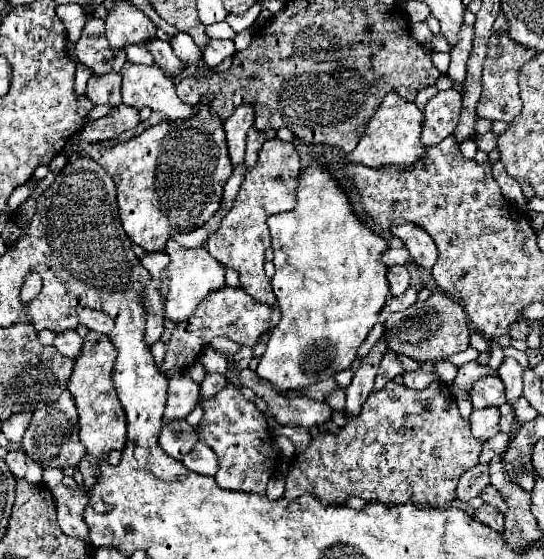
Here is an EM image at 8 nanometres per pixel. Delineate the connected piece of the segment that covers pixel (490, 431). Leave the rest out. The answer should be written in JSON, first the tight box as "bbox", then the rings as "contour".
{"bbox":[469,408,499,438],"contour":[[[481,408],[481,410],[473,410],[469,416],[471,422],[471,430],[475,438],[493,438],[499,432],[499,408]]]}

